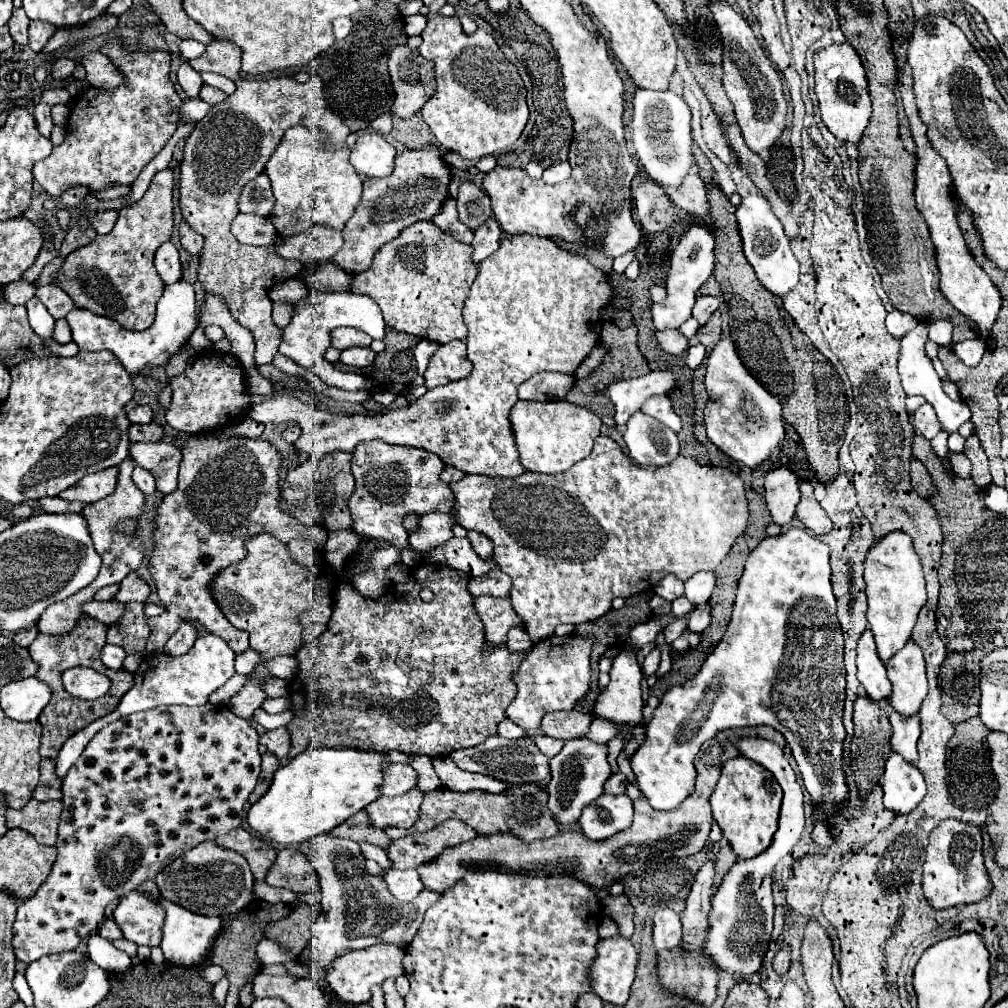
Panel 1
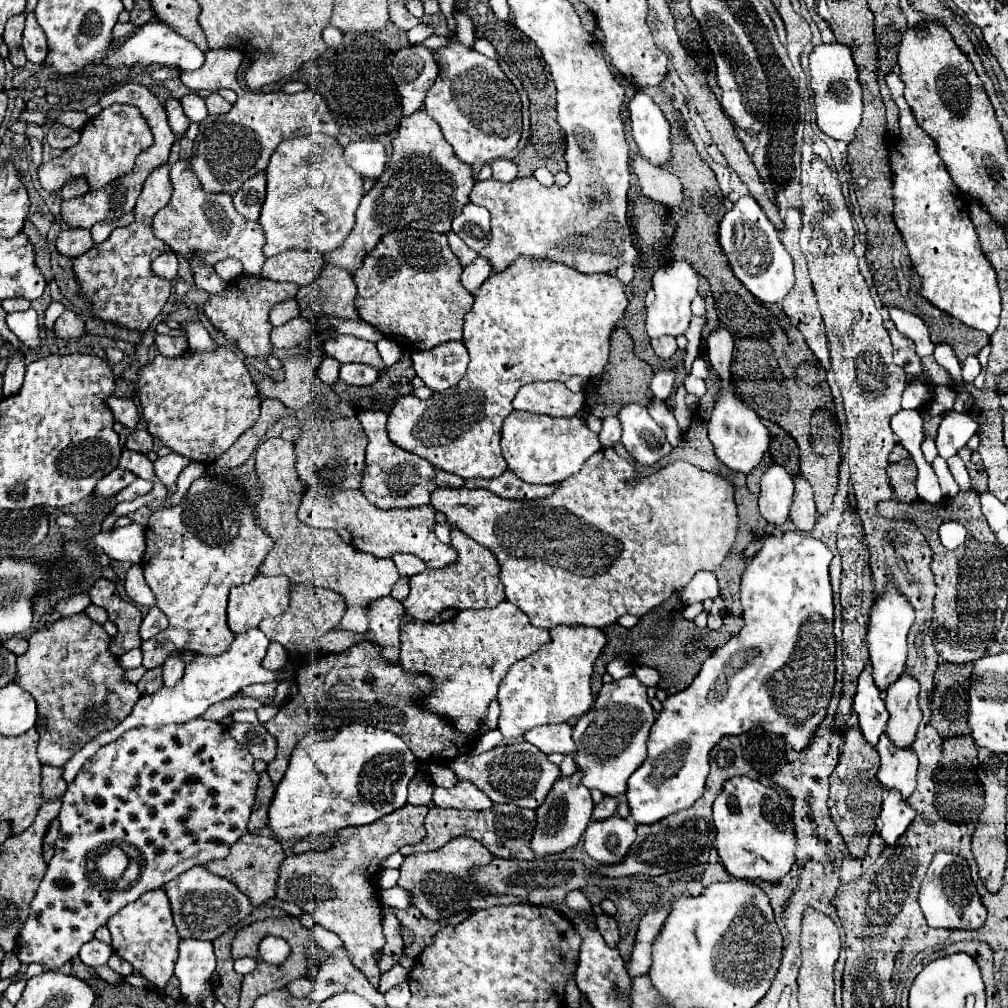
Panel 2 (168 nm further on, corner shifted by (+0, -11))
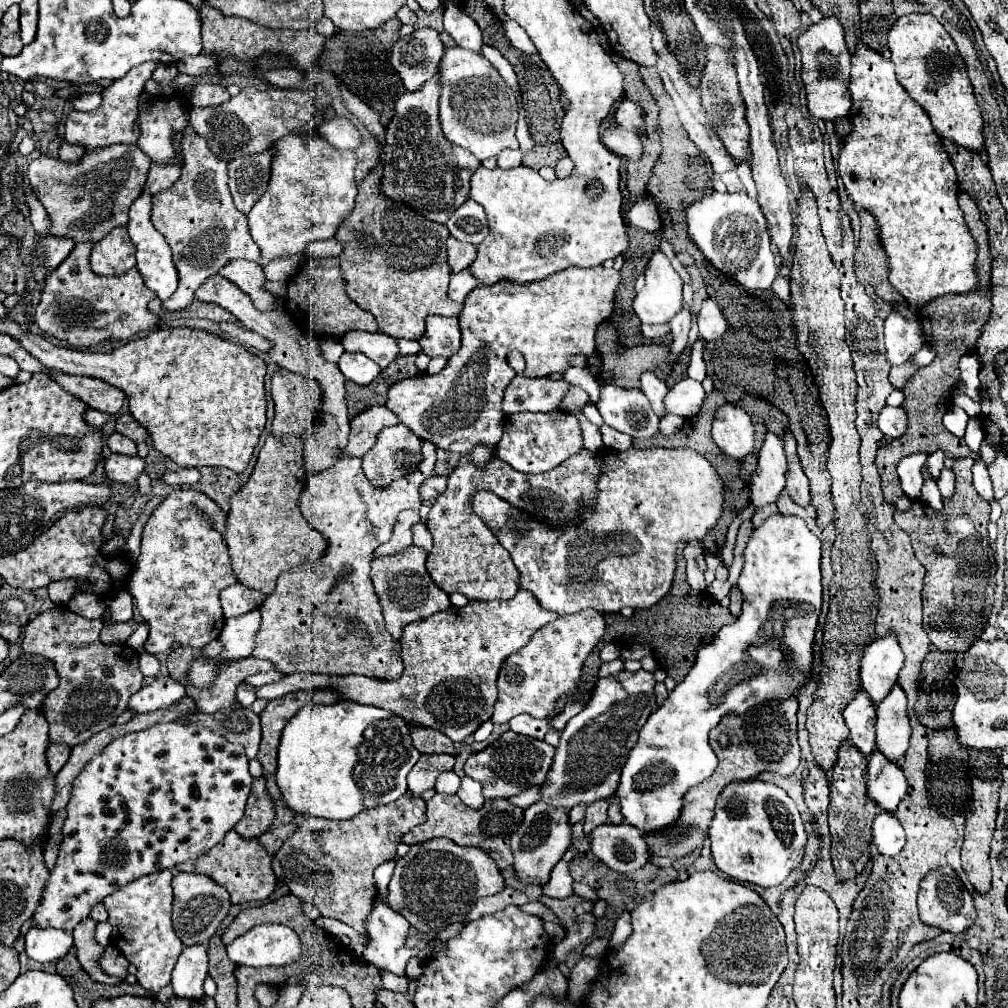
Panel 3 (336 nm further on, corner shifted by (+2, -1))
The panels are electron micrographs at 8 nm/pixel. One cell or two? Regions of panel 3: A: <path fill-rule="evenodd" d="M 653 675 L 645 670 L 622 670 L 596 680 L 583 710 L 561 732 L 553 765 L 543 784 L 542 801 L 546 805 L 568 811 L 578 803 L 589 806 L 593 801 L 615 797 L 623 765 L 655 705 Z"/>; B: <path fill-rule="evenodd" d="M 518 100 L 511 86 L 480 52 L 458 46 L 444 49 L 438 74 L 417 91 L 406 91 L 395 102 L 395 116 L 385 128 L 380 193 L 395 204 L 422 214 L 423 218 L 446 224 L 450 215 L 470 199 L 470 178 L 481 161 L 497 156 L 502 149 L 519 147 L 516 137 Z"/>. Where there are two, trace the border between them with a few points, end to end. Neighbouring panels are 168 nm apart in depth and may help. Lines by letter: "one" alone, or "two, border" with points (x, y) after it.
A: one
B: two, border (438, 73), (441, 131), (454, 144), (470, 151), (480, 161)

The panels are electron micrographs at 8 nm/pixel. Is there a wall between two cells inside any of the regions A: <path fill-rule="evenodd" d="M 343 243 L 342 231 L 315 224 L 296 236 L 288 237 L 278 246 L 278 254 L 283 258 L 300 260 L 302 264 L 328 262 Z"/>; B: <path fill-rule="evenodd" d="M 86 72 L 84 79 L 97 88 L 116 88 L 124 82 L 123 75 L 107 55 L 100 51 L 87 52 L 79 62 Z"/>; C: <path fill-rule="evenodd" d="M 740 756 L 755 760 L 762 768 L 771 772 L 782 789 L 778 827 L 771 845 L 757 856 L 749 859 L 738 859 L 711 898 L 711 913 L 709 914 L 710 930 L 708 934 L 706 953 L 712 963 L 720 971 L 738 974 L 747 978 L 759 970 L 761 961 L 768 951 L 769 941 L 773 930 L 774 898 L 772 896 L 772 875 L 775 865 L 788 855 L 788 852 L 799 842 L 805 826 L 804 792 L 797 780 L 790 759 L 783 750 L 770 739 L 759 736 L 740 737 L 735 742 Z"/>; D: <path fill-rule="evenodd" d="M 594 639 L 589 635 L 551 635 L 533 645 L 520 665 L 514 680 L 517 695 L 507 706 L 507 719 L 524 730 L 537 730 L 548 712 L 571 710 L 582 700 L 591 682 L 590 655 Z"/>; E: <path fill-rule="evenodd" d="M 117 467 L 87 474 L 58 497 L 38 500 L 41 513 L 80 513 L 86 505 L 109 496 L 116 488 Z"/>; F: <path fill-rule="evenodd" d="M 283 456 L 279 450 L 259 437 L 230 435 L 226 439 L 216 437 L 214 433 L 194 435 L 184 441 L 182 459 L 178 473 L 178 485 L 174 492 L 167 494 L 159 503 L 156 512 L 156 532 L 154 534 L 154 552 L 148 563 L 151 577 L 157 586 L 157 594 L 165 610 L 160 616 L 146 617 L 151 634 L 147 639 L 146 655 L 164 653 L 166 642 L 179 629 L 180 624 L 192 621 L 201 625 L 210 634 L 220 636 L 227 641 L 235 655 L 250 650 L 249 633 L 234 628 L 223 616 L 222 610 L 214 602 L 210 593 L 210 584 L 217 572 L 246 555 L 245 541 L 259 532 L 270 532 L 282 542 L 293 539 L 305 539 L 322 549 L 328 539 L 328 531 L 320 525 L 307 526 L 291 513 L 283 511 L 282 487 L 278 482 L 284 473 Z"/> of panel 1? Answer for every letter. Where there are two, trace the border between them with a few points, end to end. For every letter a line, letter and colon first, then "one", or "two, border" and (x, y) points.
A: one
B: one
C: one
D: one
E: two, border (58, 497), (78, 500), (85, 505)
F: one

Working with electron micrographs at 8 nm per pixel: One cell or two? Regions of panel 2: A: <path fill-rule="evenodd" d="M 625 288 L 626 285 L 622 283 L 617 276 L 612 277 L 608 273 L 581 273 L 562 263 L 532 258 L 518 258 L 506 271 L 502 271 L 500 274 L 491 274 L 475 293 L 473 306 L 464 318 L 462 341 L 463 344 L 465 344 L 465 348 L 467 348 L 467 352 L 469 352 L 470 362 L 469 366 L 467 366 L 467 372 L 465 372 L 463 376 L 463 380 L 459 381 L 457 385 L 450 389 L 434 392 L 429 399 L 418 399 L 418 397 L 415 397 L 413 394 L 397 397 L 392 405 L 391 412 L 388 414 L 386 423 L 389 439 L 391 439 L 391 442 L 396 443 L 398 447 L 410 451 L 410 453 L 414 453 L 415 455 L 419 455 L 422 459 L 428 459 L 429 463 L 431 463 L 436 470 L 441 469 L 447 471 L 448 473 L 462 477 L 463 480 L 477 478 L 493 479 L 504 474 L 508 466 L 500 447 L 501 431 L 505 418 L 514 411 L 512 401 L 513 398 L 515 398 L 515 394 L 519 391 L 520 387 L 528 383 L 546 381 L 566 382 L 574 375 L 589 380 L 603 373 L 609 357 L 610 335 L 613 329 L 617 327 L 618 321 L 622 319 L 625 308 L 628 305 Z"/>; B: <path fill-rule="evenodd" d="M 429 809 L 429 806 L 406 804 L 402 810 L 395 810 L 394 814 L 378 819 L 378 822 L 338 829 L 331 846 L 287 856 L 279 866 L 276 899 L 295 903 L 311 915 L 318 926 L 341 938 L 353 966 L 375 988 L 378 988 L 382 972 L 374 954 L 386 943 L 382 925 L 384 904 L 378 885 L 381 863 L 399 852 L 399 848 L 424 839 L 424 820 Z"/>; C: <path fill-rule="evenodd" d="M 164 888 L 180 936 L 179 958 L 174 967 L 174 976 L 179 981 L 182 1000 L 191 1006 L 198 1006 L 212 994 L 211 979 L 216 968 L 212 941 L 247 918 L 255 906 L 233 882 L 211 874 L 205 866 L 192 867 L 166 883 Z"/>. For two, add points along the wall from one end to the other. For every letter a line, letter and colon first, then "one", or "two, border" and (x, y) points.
A: one
B: one
C: two, border (180, 938), (197, 938), (211, 942)

